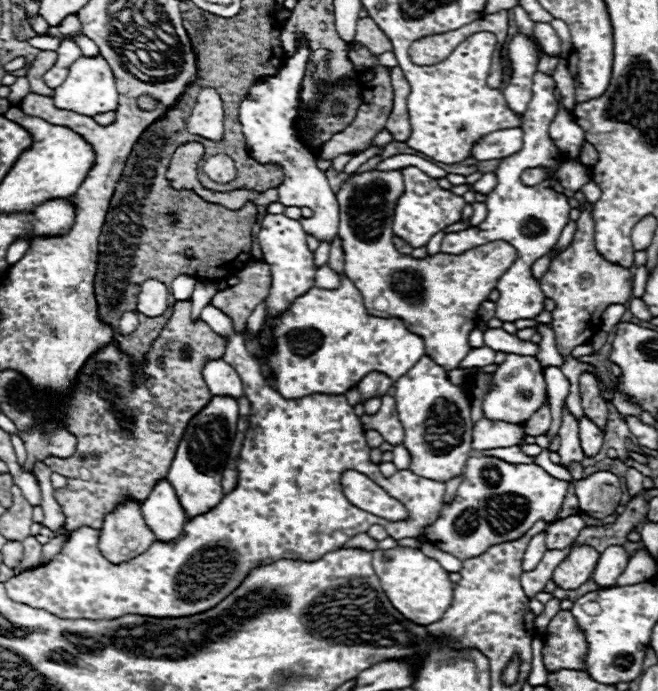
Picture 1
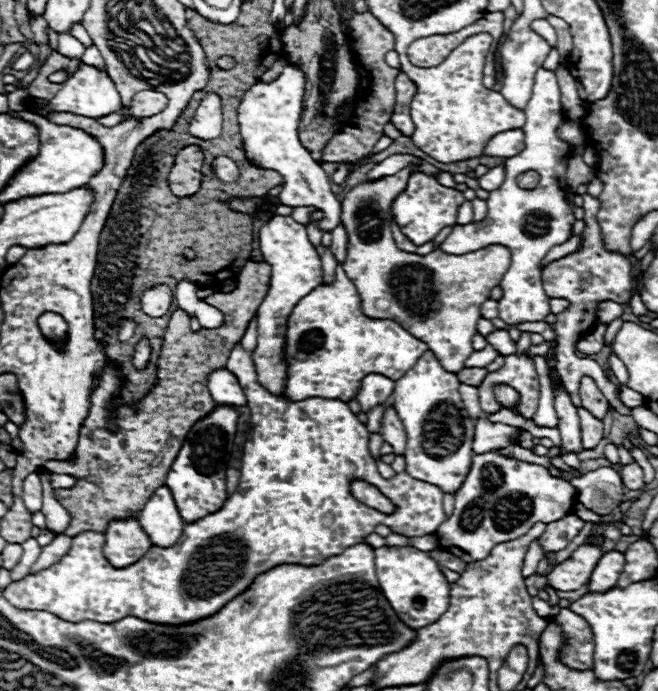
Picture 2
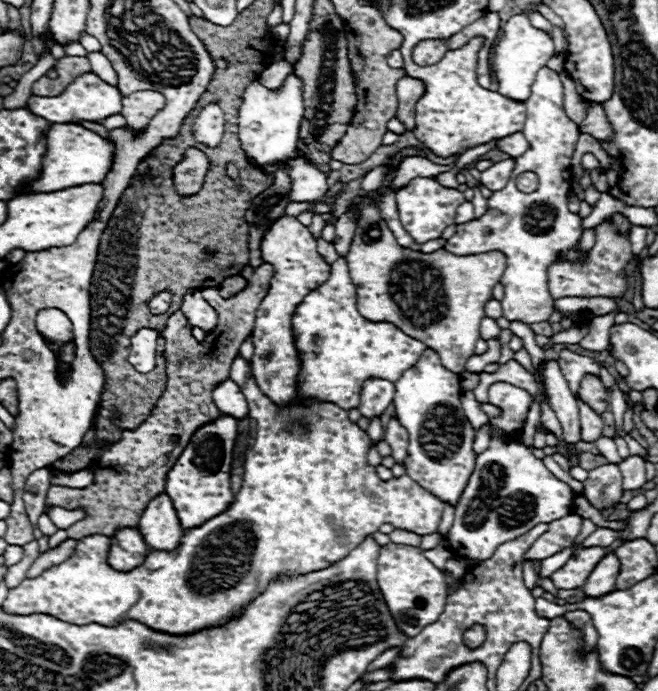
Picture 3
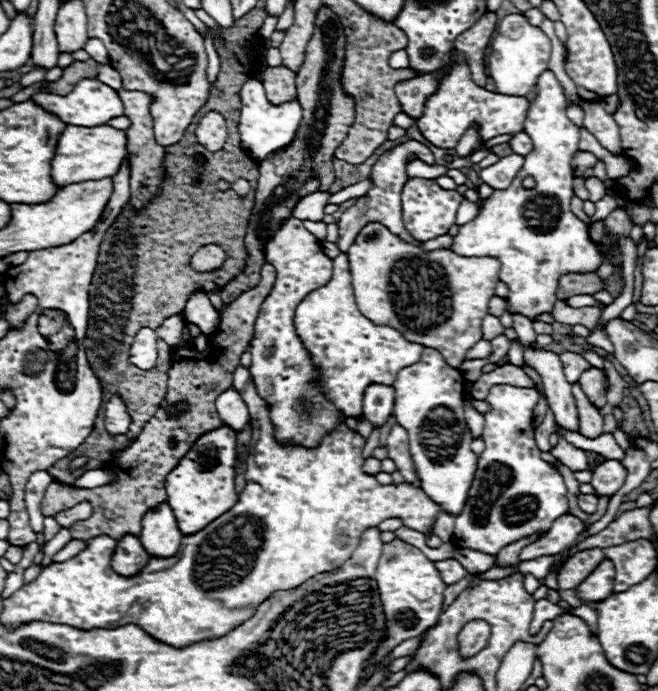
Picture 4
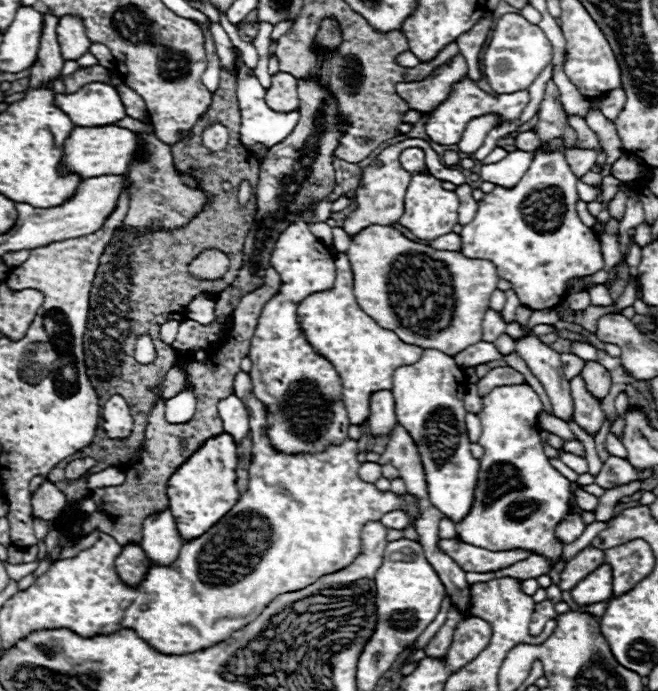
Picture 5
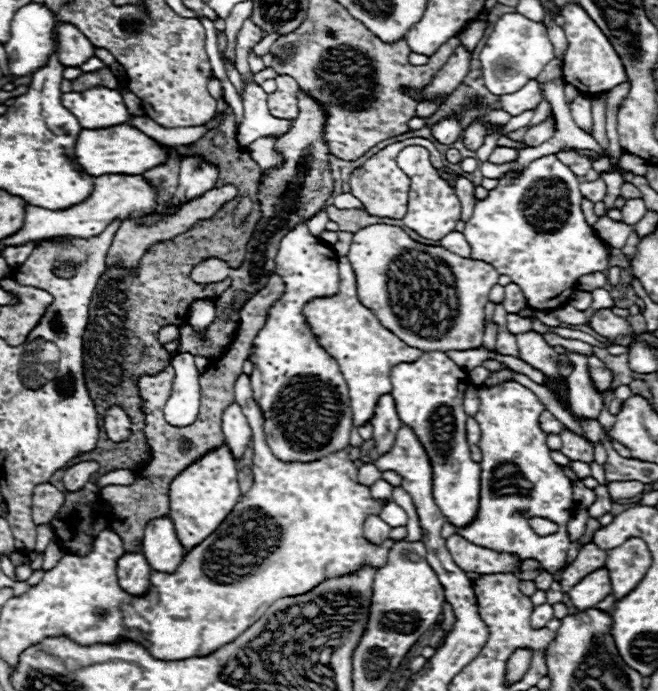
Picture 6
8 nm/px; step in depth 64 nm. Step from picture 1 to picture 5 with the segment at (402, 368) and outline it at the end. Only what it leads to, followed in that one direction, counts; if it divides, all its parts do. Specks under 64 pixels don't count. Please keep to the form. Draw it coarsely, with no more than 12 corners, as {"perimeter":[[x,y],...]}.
{"perimeter":[[346,254],[336,286],[300,304],[308,342],[344,384],[350,422],[392,390],[422,348],[376,324],[356,302]]}

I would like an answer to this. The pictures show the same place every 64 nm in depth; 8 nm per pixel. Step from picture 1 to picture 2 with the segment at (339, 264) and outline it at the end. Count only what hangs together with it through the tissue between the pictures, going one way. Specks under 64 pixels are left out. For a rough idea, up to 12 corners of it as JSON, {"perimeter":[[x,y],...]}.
{"perimeter":[[344,224],[332,232],[332,252],[342,264],[348,250],[348,232]]}

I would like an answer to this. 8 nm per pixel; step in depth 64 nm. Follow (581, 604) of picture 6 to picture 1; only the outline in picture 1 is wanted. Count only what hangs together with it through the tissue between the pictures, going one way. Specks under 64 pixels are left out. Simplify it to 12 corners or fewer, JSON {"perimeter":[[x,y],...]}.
{"perimeter":[[622,546],[602,552],[592,580],[602,588],[616,586],[628,552]]}

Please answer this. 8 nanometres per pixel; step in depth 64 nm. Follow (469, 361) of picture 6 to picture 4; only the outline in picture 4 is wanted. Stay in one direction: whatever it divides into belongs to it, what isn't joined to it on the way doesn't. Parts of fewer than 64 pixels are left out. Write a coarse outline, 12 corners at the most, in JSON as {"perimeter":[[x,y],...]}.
{"perimeter":[[480,340],[466,352],[466,360],[482,360],[492,354],[488,340]]}

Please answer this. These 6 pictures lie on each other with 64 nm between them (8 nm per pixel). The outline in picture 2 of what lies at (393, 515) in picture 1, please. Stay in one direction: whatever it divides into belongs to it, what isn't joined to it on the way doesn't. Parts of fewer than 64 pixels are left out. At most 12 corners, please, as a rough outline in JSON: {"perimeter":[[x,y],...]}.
{"perimeter":[[354,482],[352,494],[360,502],[380,510],[392,512],[392,502],[382,498],[374,486]]}

